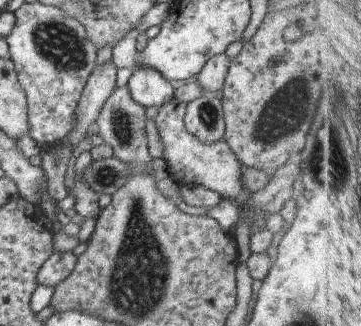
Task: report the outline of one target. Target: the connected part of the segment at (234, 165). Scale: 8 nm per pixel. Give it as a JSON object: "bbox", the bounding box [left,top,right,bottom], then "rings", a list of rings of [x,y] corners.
{"bbox":[153,96,244,202],"rings":[[[174,96],[164,101],[157,109],[157,115],[153,119],[159,142],[162,145],[162,159],[165,161],[167,173],[178,185],[193,187],[202,185],[206,189],[216,191],[222,199],[230,199],[236,202],[236,197],[244,191],[240,181],[240,169],[242,163],[232,155],[232,151],[224,138],[212,145],[200,143],[194,135],[190,135],[184,129],[183,116],[186,103]]]}

